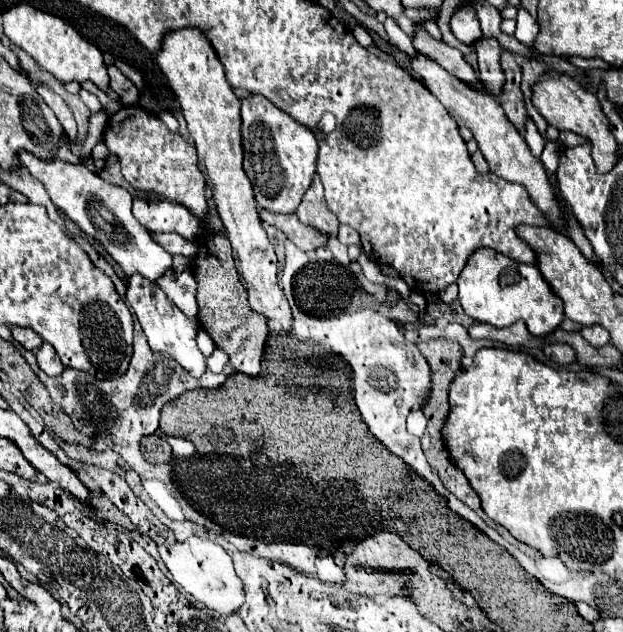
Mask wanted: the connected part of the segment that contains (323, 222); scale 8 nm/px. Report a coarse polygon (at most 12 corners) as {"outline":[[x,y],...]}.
{"outline":[[315,174],[297,208],[299,220],[337,236],[339,222],[327,208]]}

